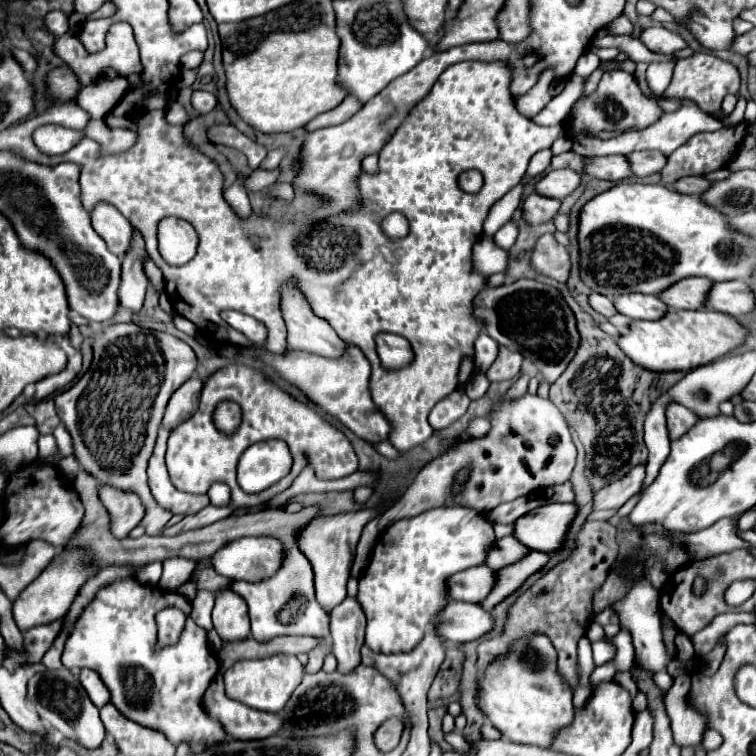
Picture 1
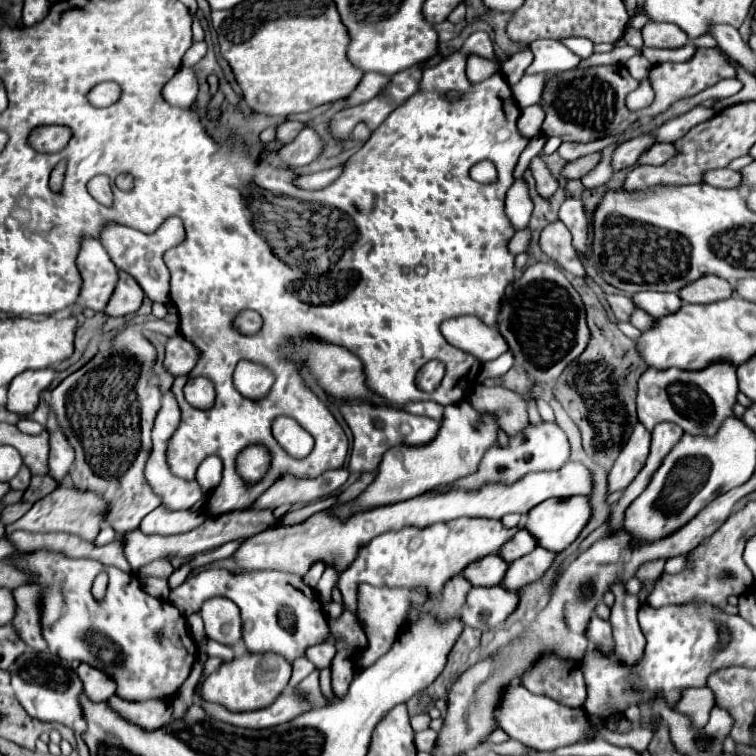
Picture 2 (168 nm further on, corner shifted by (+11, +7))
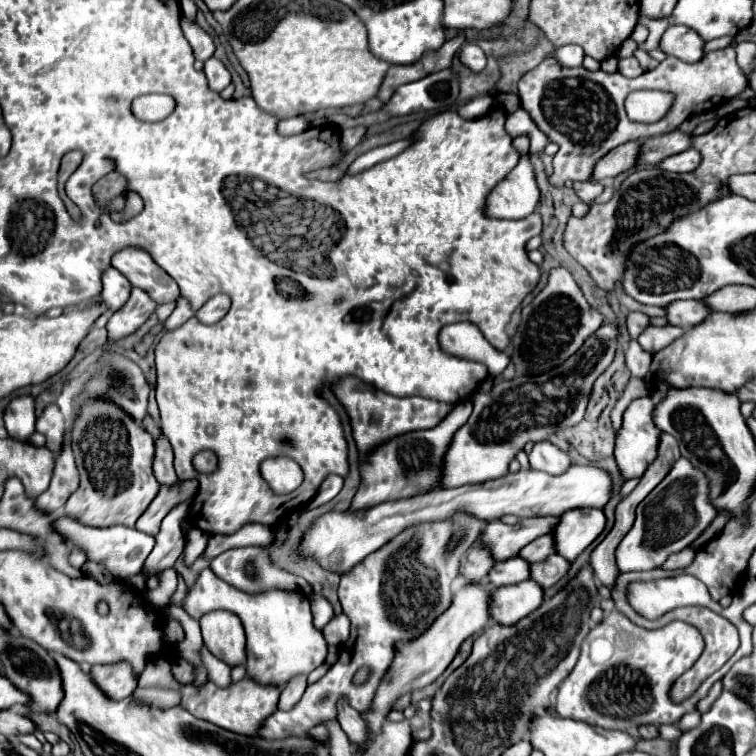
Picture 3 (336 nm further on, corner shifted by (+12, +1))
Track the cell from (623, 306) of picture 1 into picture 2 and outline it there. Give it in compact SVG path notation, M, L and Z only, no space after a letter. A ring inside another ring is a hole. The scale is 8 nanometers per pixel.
M653 291L633 295L633 303L639 309L645 309L655 319L671 315L673 311L679 311L681 305L683 305L683 301L681 301L681 297L677 293L653 293Z

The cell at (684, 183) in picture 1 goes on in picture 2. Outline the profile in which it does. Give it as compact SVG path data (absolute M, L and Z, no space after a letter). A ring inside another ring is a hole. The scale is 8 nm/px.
M715 169L715 171L709 171L703 181L713 187L721 187L721 189L739 189L743 179L741 179L741 171Z

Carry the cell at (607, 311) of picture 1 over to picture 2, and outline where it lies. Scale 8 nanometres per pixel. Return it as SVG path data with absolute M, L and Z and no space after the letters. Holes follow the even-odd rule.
M607 295L607 301L609 301L609 305L611 305L611 309L619 321L629 321L631 313L637 309L635 303L623 295Z

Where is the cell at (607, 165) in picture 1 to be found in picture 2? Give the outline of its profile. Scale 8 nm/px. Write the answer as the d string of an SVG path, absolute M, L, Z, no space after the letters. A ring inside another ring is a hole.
M643 135L643 137L637 137L637 139L631 139L627 143L621 143L615 153L613 153L613 167L615 171L623 169L623 167L633 167L637 165L639 157L657 143L655 135Z

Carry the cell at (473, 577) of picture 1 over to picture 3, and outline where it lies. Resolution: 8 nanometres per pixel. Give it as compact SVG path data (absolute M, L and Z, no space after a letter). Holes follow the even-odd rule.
M512 557L508 561L496 561L496 565L492 567L492 573L488 573L488 585L504 587L504 585L526 581L530 575L528 567L530 565L520 557Z

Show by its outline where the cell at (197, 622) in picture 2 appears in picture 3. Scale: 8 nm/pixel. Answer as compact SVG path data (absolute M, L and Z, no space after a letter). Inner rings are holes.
M202 645L200 649L200 657L202 657L202 663L206 667L206 673L208 673L208 679L214 681L216 685L230 685L230 667L224 665L224 661L220 661L218 657L212 657L212 653L208 653L208 649Z

